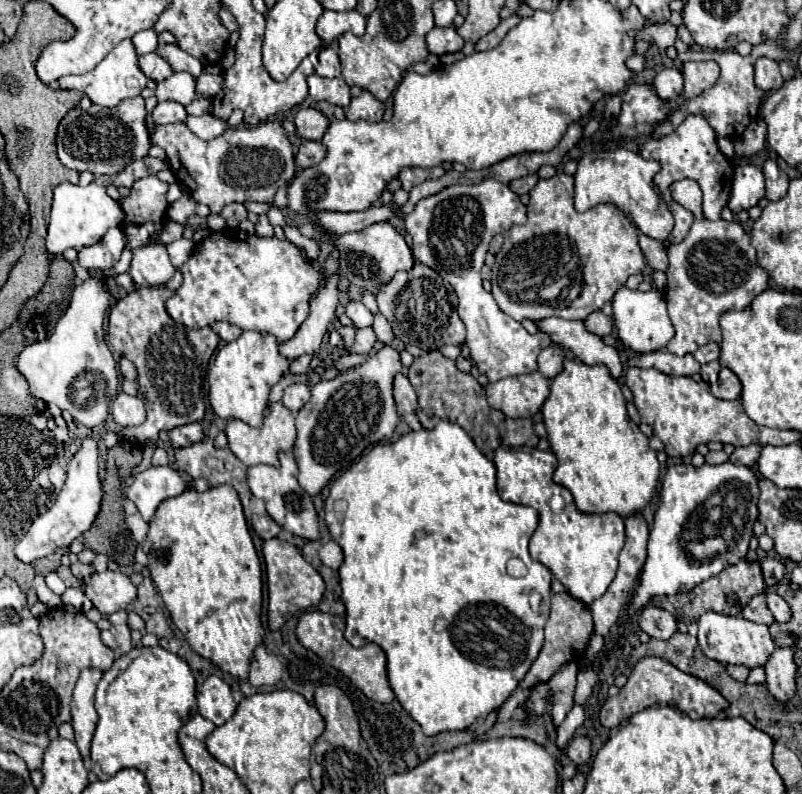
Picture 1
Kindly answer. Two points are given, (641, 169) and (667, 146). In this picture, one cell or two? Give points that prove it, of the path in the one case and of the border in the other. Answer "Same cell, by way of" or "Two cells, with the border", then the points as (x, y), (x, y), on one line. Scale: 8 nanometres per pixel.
Two cells, with the border (640, 154), (645, 160), (656, 160), (661, 165), (661, 170), (653, 178), (657, 188)

